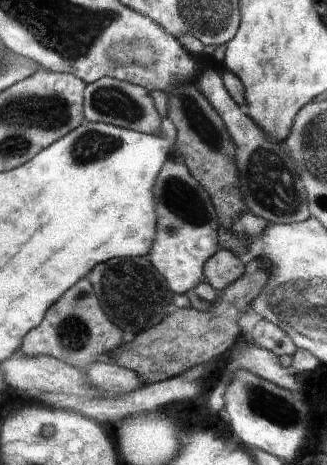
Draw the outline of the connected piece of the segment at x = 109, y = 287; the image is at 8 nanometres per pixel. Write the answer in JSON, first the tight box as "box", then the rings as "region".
{"box":[86,255,177,335],"region":[[[148,255],[108,260],[94,266],[86,278],[91,283],[102,311],[122,332],[136,335],[177,310],[172,303],[175,294],[170,292],[165,279],[152,265]]]}

